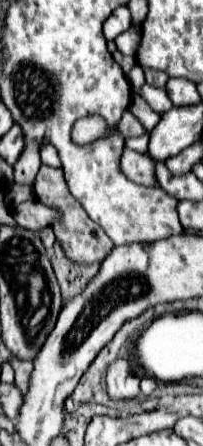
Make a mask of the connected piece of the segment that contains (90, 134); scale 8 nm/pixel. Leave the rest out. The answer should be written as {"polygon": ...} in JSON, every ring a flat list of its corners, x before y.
{"polygon":[[85,117,85,119,79,119,79,121,73,125,71,141,73,141,75,145,91,145,91,143,95,143,97,139,105,137,107,133,109,133,109,125,107,125,103,119]]}

